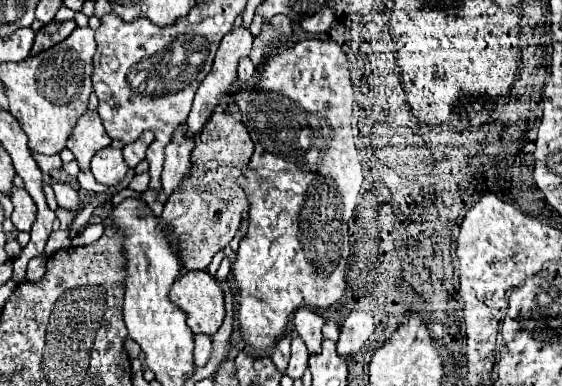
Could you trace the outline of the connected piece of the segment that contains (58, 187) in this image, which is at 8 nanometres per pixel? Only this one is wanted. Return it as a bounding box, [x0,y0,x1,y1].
[52,181,80,211]

